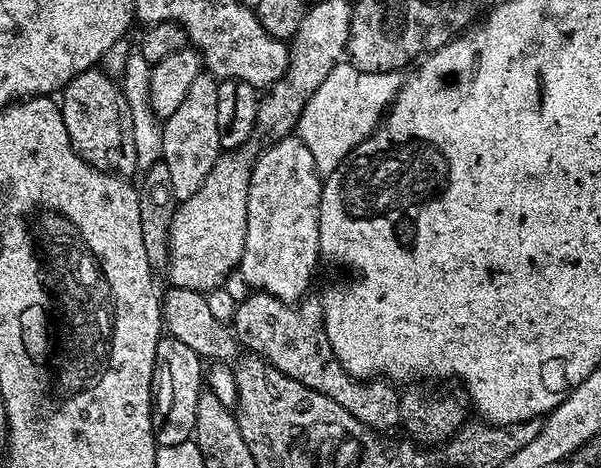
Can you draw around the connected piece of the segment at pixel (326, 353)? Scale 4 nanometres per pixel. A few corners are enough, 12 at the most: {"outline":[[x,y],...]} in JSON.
{"outline":[[240,298],[236,340],[363,419],[387,395],[355,379],[318,298]]}

